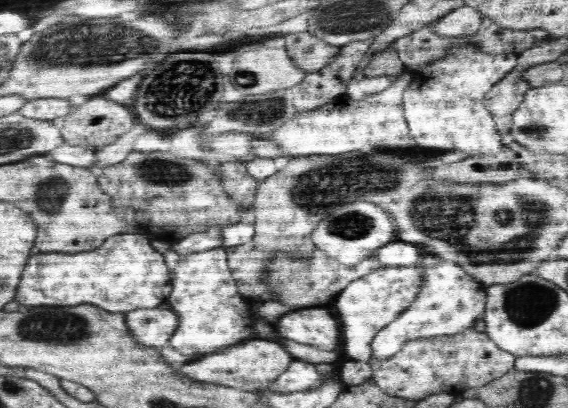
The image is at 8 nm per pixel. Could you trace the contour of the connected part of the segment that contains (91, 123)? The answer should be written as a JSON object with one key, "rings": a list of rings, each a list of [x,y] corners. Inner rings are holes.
{"rings":[[[90,97],[80,106],[71,108],[70,113],[53,119],[52,123],[59,129],[65,142],[71,146],[82,146],[83,148],[103,148],[109,141],[129,132],[129,129],[137,120],[133,120],[133,112],[127,108],[127,104],[115,104],[111,100]]]}

